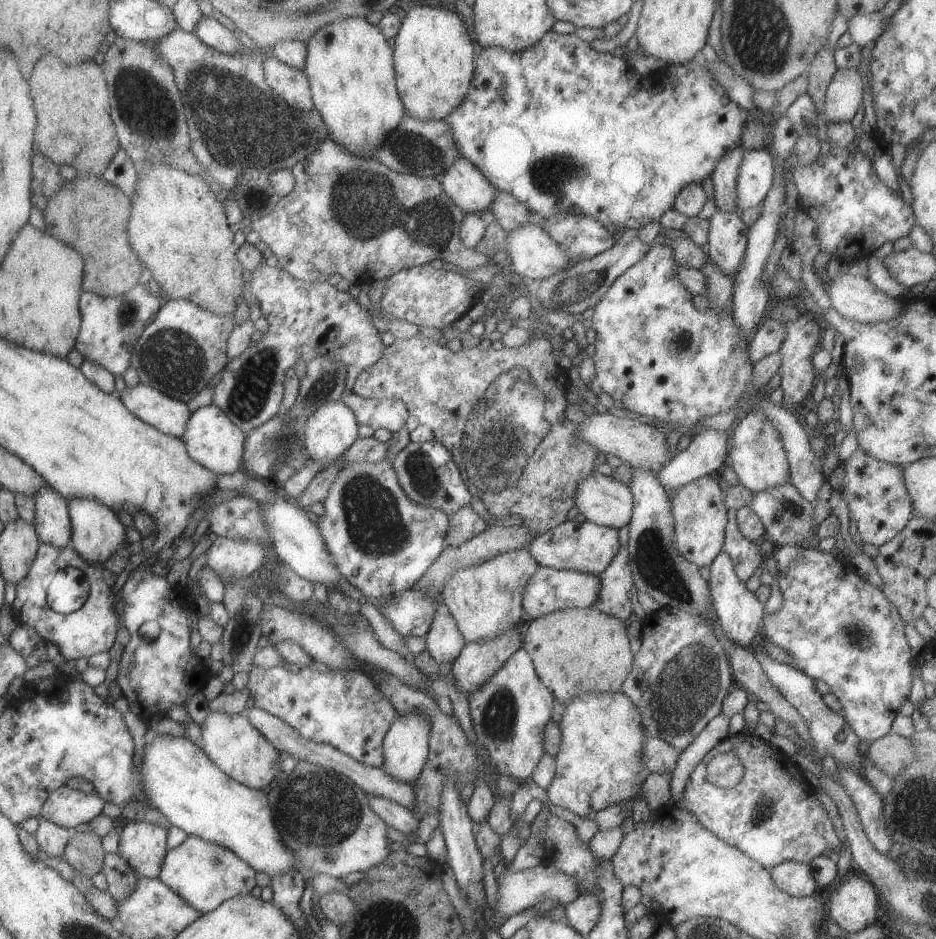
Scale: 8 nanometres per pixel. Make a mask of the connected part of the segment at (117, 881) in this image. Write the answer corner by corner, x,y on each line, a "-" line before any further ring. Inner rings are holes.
104,853
100,871
106,878
106,891
116,902
123,902
135,890
138,878
118,854

